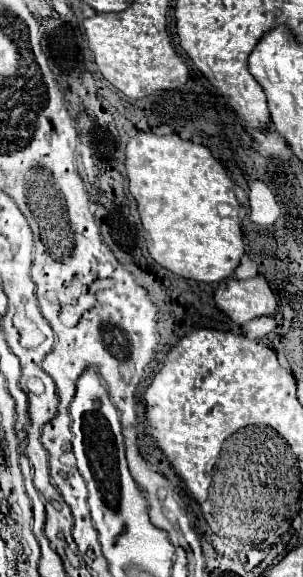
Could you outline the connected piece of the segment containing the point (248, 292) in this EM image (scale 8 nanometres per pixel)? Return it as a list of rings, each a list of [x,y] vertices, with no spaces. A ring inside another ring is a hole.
[[[260,275],[248,281],[222,281],[214,293],[214,303],[228,319],[238,325],[244,325],[254,317],[272,315],[276,311],[276,297],[268,281]]]

